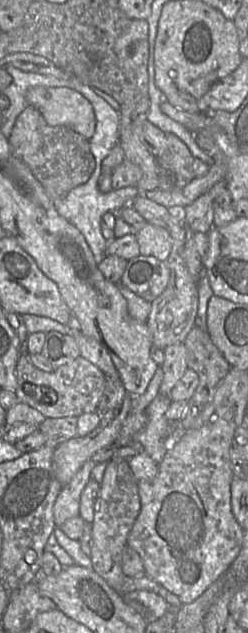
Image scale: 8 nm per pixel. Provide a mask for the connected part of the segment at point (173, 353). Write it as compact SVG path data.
M177 343L164 348L163 353L163 381L159 393L170 396L173 387L188 369L187 350L184 343Z

